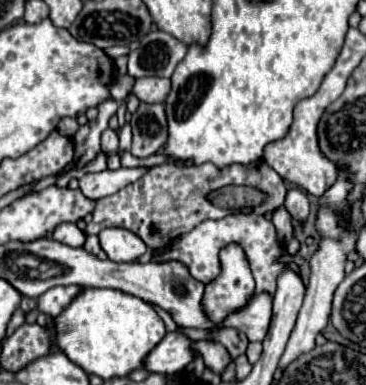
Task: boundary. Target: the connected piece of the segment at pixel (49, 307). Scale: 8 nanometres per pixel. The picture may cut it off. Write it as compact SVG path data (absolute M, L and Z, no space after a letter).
M54 286L52 290L44 292L38 298L38 308L46 314L46 316L58 316L64 308L68 308L74 298L82 292L80 286Z

